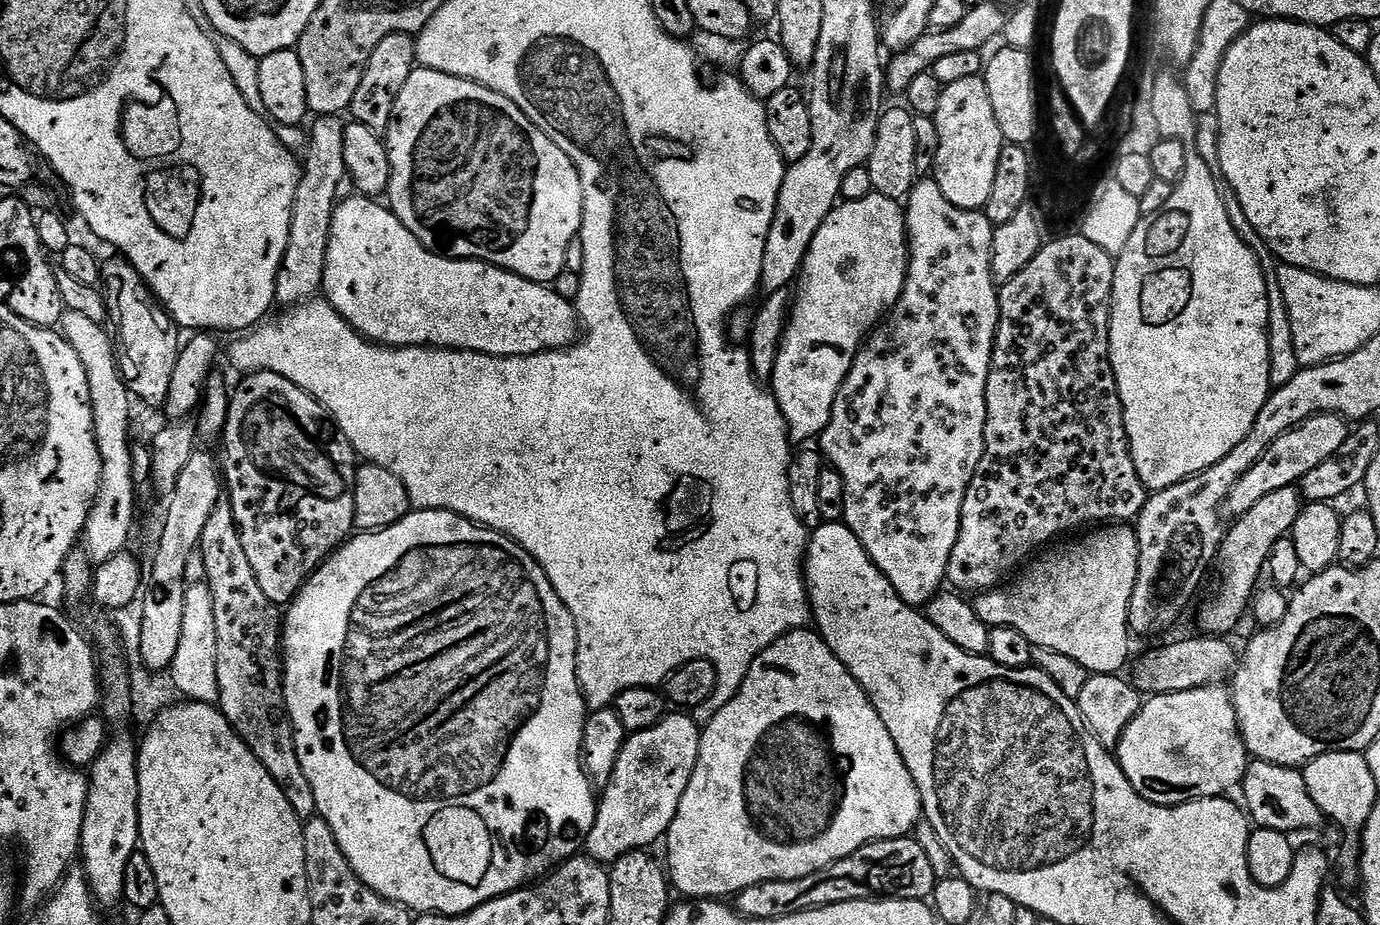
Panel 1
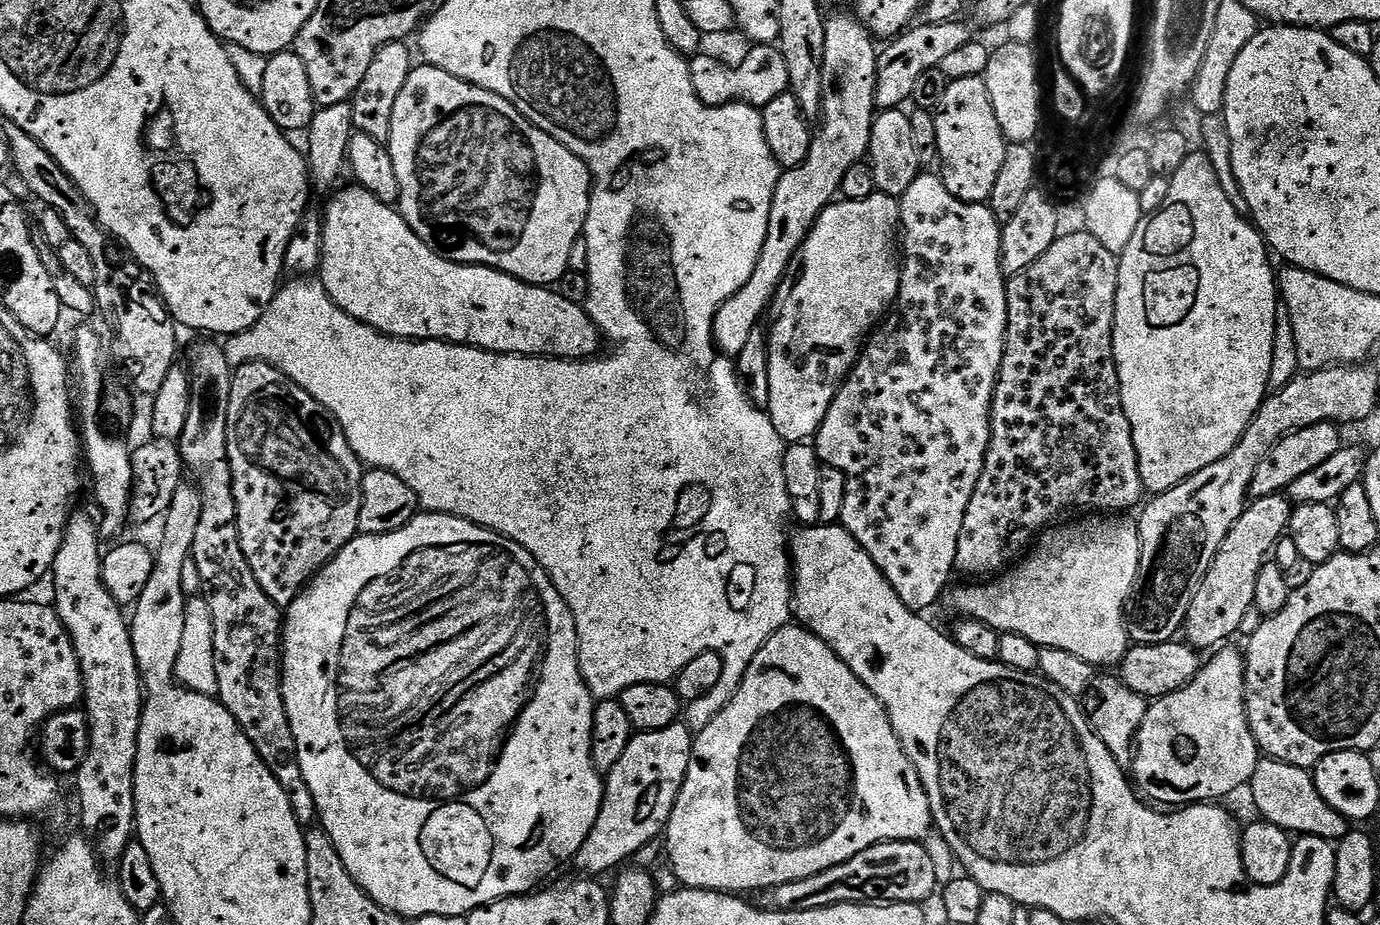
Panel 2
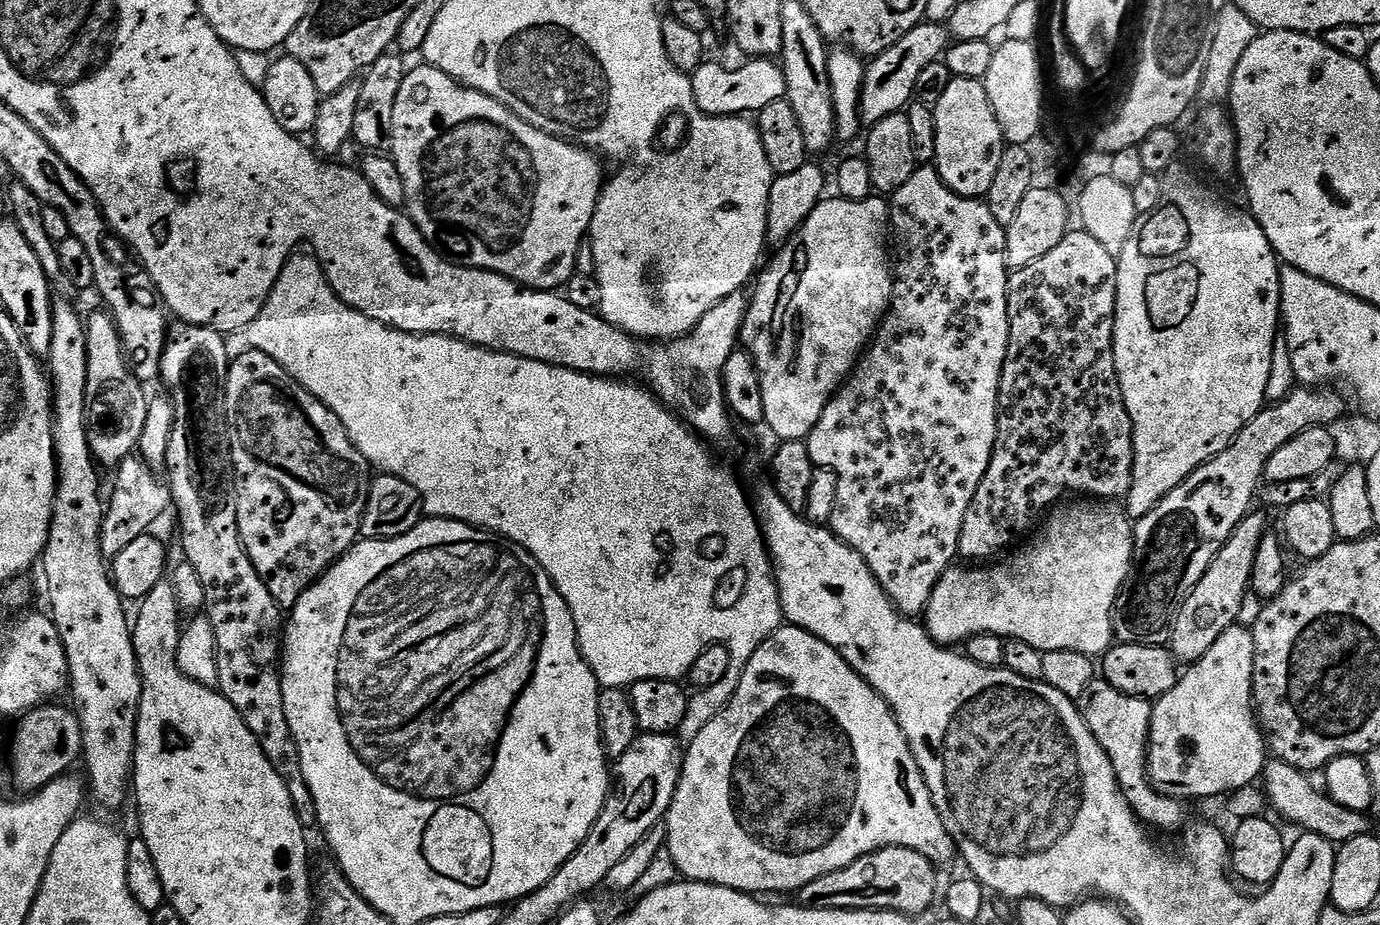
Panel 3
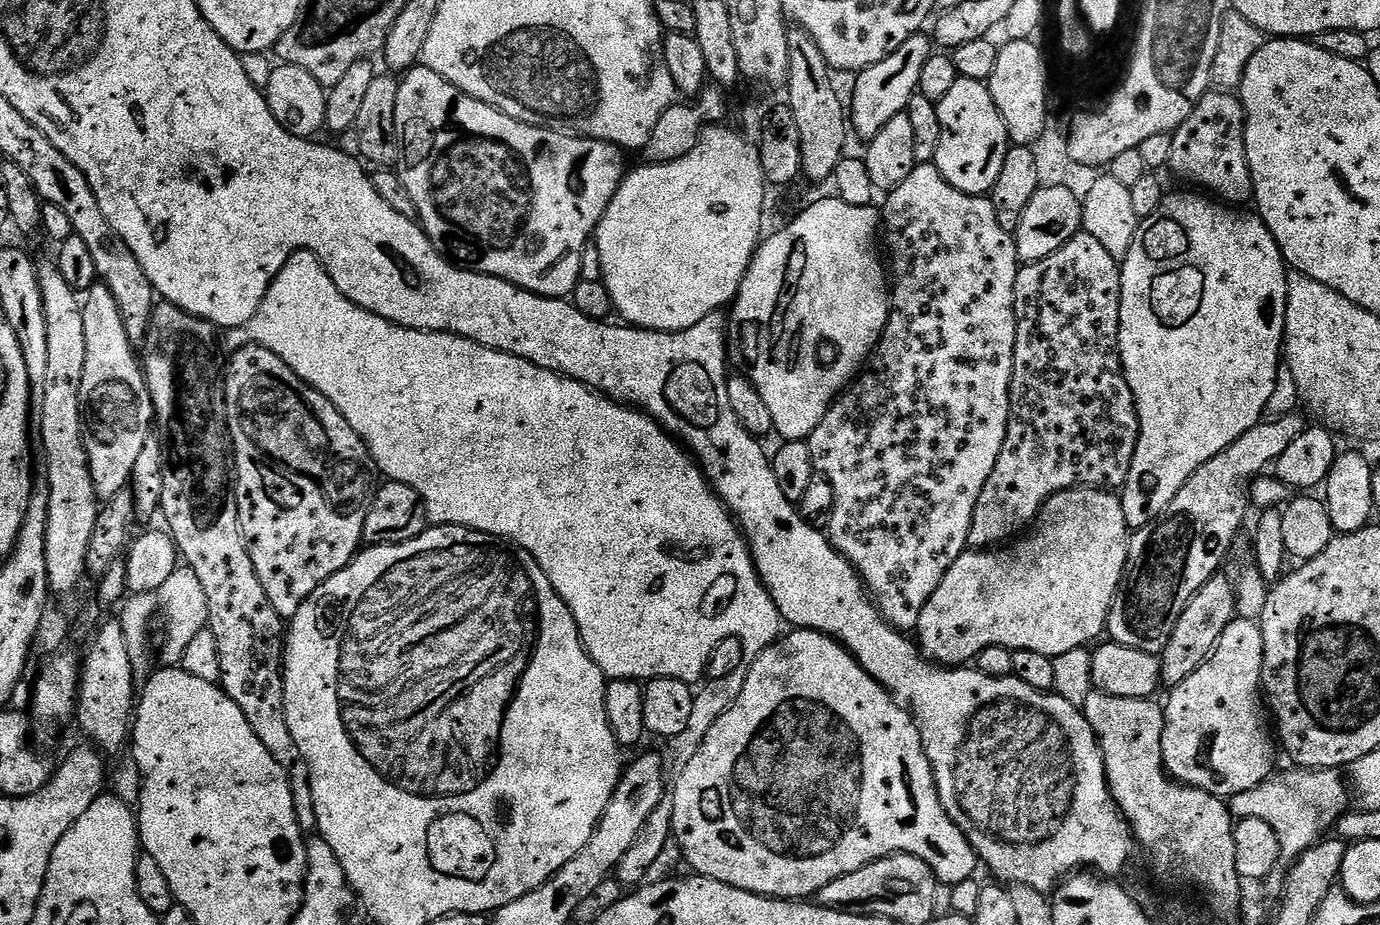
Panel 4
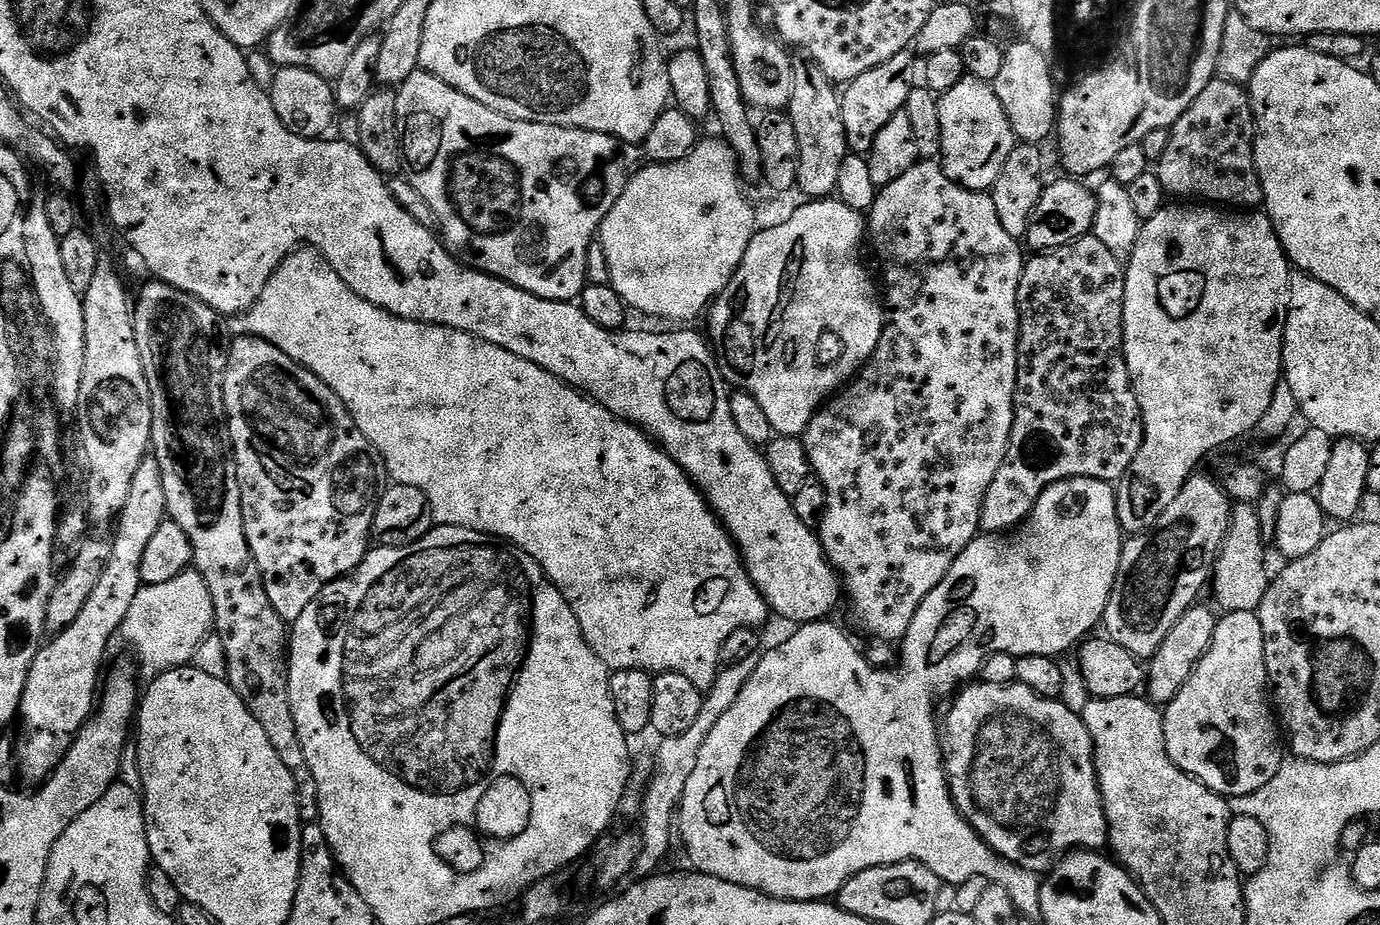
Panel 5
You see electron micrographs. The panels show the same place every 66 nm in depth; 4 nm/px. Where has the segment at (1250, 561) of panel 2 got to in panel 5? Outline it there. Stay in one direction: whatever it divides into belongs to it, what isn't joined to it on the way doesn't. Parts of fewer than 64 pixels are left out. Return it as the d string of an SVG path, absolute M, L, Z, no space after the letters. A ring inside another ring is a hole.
M1200 602L1187 608L1182 614L1182 618L1178 618L1178 622L1174 622L1174 630L1170 630L1170 634L1166 634L1162 646L1158 646L1158 650L1146 664L1146 688L1148 684L1146 696L1153 704L1167 706L1183 693L1184 684L1190 678L1190 674L1196 669L1201 658L1208 653L1209 646L1212 645L1217 619L1217 613L1212 613L1204 602Z

